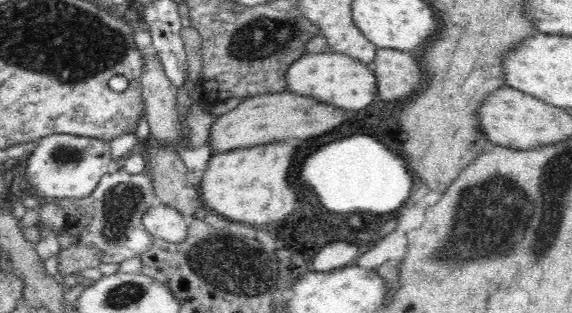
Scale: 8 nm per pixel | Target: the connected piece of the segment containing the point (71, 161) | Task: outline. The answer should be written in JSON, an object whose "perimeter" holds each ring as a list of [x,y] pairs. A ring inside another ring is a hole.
{"perimeter":[[[49,134],[40,139],[38,146],[28,156],[26,162],[25,176],[28,180],[29,193],[35,193],[42,199],[55,200],[57,198],[84,198],[92,194],[98,187],[100,179],[108,174],[108,166],[112,162],[109,142],[99,138],[90,138],[72,134]]]}

